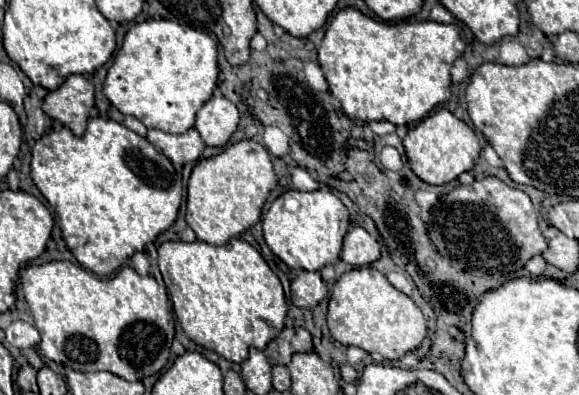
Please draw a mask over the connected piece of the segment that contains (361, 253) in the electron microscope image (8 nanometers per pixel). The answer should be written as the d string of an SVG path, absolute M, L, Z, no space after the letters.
M350 226L344 236L340 258L352 266L368 266L380 258L380 244L362 226Z

